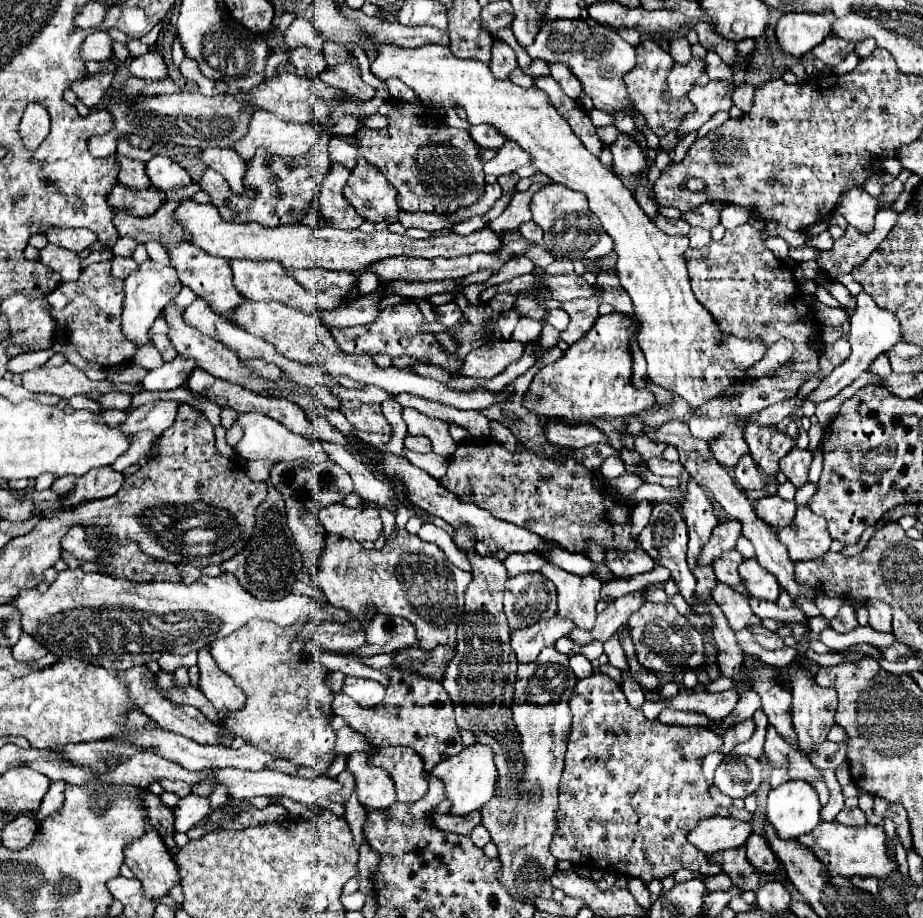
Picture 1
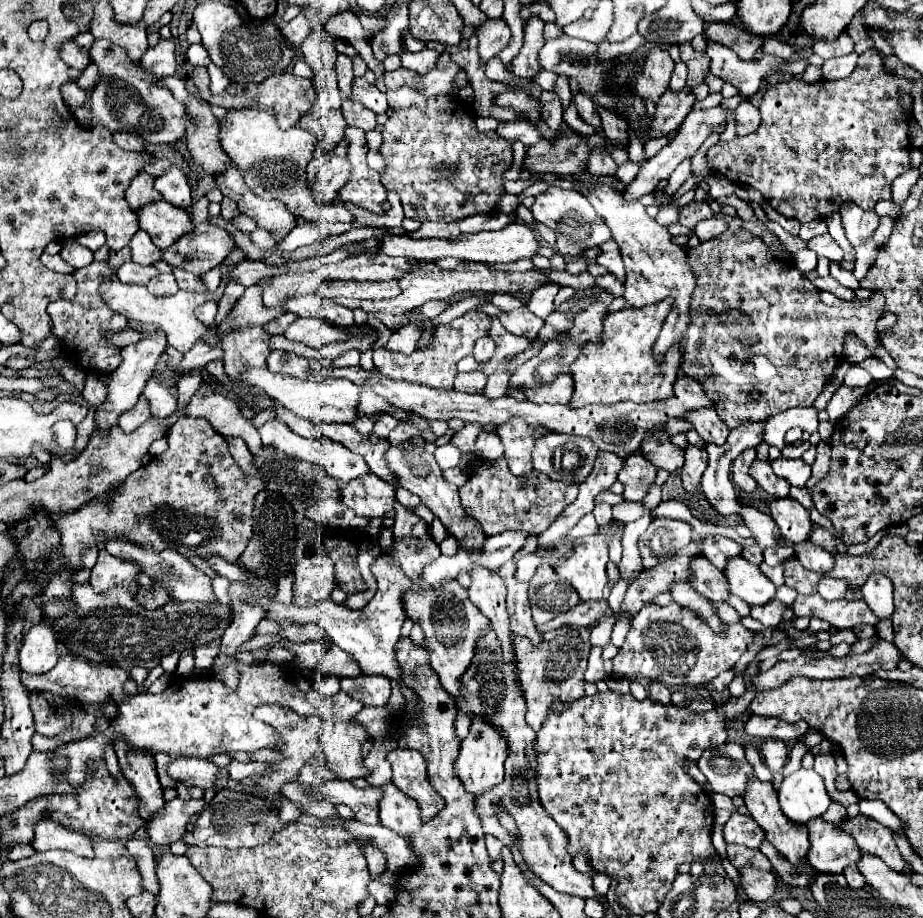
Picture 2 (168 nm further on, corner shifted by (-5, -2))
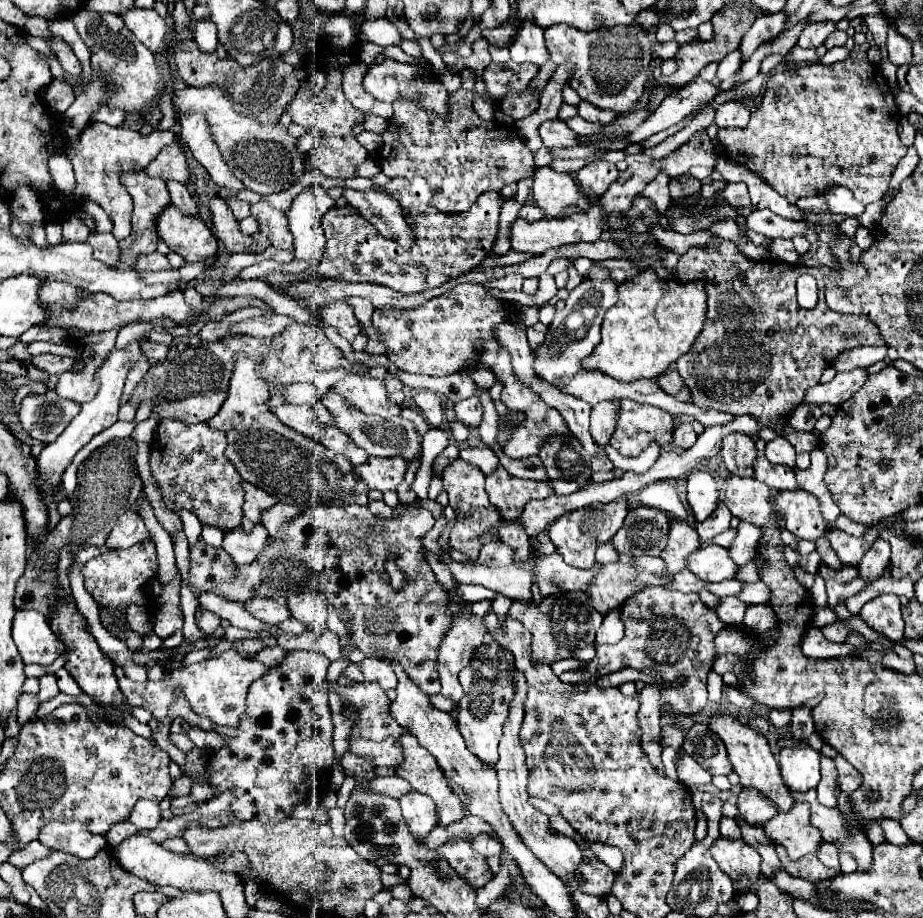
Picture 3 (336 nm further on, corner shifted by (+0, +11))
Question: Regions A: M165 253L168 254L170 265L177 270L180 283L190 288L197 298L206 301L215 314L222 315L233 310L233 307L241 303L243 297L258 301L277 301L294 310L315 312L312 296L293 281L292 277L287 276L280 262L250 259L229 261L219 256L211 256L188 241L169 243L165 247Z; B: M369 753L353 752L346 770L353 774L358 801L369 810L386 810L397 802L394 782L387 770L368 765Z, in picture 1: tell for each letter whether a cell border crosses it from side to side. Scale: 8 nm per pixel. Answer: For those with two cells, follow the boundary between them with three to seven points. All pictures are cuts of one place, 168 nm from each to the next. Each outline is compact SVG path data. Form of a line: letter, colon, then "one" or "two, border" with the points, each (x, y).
A: two, border (229, 261), (232, 283), (243, 296)
B: one

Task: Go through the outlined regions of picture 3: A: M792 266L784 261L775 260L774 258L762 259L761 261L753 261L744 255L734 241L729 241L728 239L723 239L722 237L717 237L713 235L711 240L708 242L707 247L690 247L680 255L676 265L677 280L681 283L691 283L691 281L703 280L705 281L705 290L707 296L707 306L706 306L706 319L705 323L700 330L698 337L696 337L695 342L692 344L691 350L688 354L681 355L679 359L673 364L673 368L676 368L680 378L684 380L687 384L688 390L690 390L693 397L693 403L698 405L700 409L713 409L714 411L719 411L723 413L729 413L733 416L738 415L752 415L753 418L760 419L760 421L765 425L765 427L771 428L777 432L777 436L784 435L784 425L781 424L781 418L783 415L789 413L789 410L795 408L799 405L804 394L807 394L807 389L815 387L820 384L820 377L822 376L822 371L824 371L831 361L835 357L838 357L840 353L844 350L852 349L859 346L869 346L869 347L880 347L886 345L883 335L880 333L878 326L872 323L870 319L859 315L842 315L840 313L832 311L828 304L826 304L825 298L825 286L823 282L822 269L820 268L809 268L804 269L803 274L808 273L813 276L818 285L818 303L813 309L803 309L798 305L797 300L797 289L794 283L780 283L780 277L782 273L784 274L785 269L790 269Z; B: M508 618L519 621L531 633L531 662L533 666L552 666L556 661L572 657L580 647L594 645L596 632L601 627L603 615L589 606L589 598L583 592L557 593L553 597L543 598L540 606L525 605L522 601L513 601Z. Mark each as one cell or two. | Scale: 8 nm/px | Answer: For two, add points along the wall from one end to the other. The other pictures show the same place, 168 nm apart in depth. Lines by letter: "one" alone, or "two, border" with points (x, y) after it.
A: one
B: one

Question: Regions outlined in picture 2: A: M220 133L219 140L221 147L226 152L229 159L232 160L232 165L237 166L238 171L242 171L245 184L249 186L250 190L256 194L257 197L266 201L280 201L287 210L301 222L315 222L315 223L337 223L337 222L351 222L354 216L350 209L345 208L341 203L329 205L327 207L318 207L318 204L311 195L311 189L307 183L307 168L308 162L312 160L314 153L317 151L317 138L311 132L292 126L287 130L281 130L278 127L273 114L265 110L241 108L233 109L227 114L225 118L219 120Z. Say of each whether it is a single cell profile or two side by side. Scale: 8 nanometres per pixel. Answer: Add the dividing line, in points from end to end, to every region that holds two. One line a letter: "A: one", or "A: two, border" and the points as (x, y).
A: one

